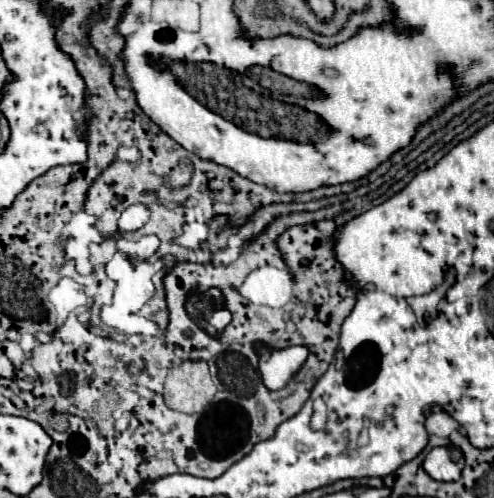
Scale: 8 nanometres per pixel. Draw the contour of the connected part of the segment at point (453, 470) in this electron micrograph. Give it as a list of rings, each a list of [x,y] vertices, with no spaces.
[[[433,448],[423,462],[423,470],[437,482],[459,480],[461,468],[463,462],[455,462],[447,448]]]

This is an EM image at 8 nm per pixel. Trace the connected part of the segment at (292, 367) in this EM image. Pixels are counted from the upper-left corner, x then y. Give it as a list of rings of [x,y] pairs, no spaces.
[[[289,346],[283,350],[269,350],[261,356],[259,372],[263,384],[271,391],[284,387],[291,376],[299,370],[299,366],[307,358],[307,348],[303,346]]]

